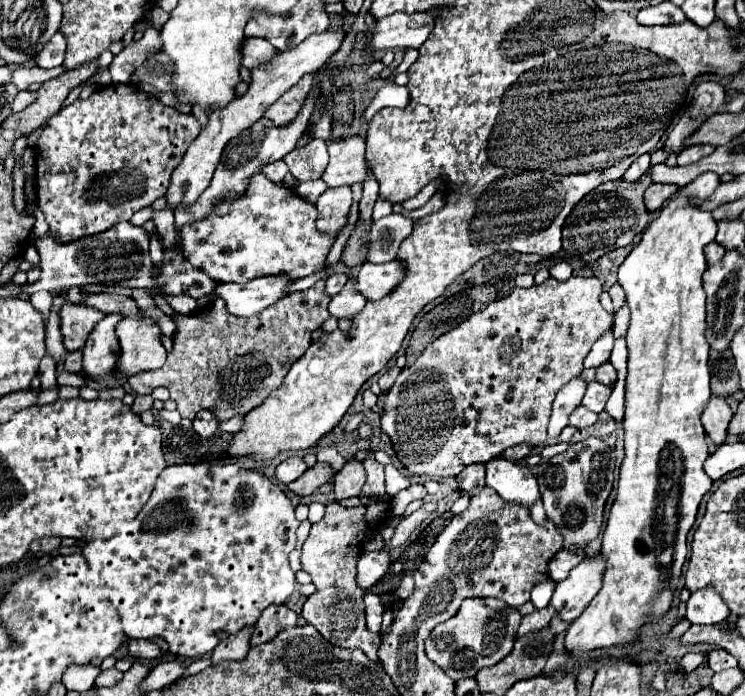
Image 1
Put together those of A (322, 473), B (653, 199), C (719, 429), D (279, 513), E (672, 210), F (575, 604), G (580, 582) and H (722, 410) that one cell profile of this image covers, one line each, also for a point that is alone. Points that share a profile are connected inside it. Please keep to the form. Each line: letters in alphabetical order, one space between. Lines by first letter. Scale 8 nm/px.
A
B
C H
D
E
F G

